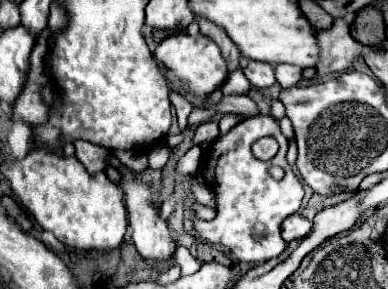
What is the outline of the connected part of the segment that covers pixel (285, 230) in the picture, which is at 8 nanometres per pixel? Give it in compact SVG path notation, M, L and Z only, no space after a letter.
M294 213L282 221L282 237L288 243L294 239L302 239L310 229L312 229L312 223L298 213Z

